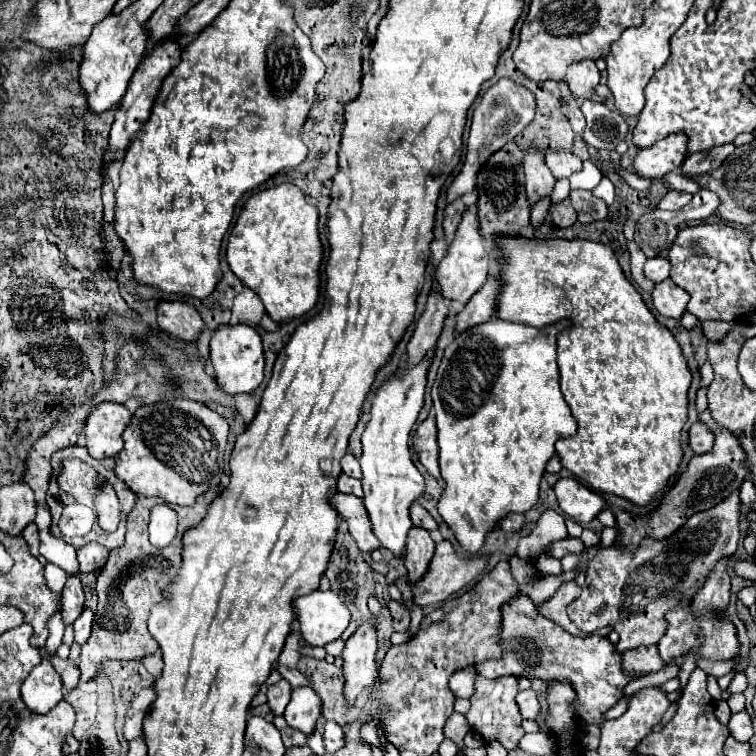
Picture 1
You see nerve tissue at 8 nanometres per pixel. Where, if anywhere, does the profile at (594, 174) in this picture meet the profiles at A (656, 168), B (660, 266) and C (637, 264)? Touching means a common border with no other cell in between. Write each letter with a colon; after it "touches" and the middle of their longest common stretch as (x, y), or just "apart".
A: apart
B: apart
C: apart

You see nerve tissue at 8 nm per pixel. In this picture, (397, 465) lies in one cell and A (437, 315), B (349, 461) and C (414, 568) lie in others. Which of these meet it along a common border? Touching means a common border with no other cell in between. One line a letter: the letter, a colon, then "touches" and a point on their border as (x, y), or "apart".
A: touches (422, 361)
B: touches (360, 469)
C: touches (405, 542)

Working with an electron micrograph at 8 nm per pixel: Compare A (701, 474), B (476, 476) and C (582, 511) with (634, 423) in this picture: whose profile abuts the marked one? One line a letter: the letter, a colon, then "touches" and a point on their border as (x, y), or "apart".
A: touches (676, 475)
B: touches (556, 364)
C: touches (588, 485)

